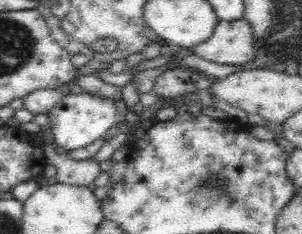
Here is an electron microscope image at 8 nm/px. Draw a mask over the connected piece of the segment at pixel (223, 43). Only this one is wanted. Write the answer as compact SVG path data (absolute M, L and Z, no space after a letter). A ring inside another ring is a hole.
M243 18L235 21L218 20L209 39L192 48L195 55L207 61L241 65L255 57L252 35L252 27Z

